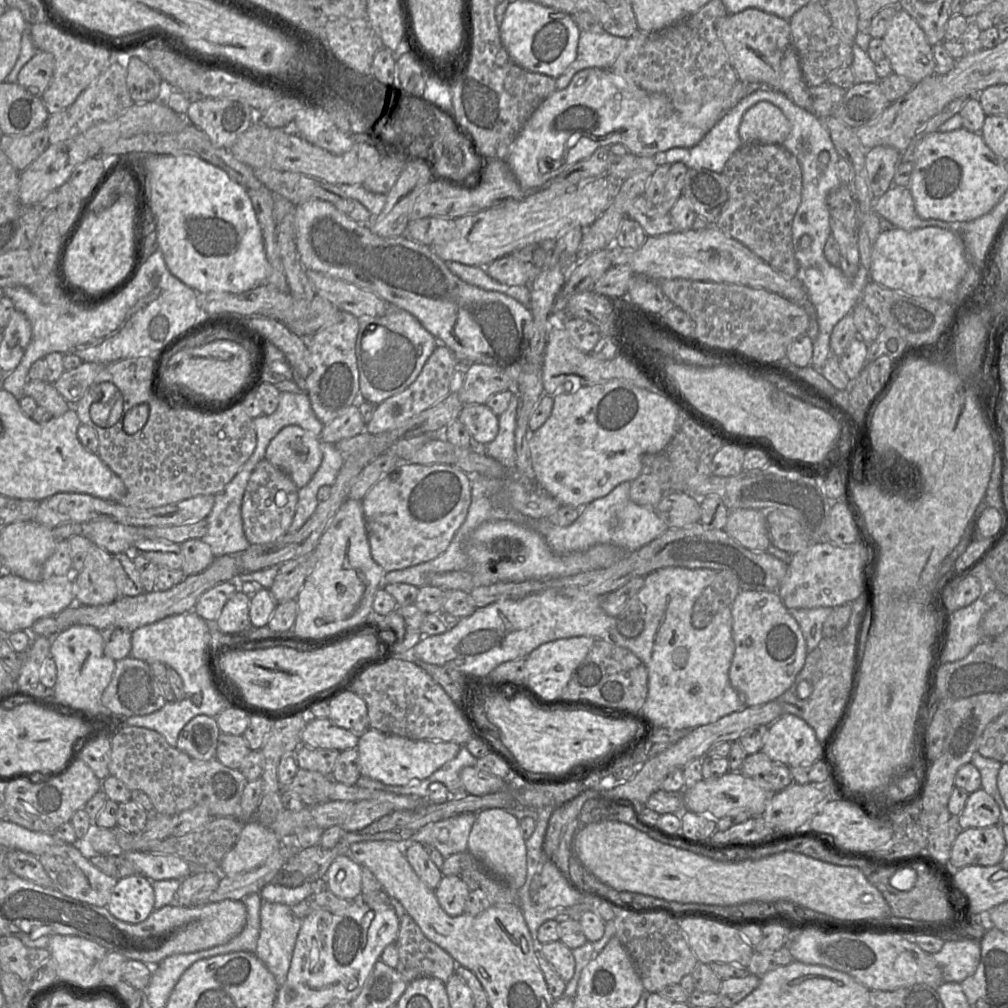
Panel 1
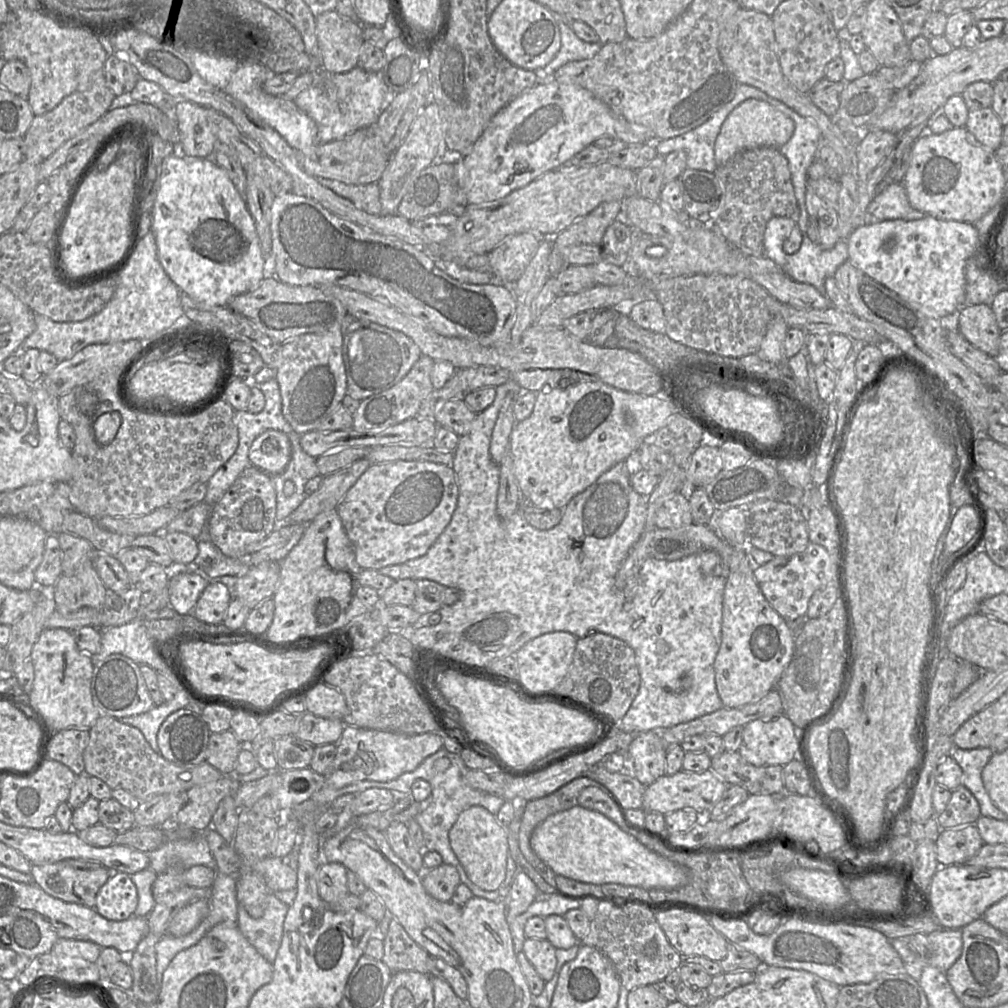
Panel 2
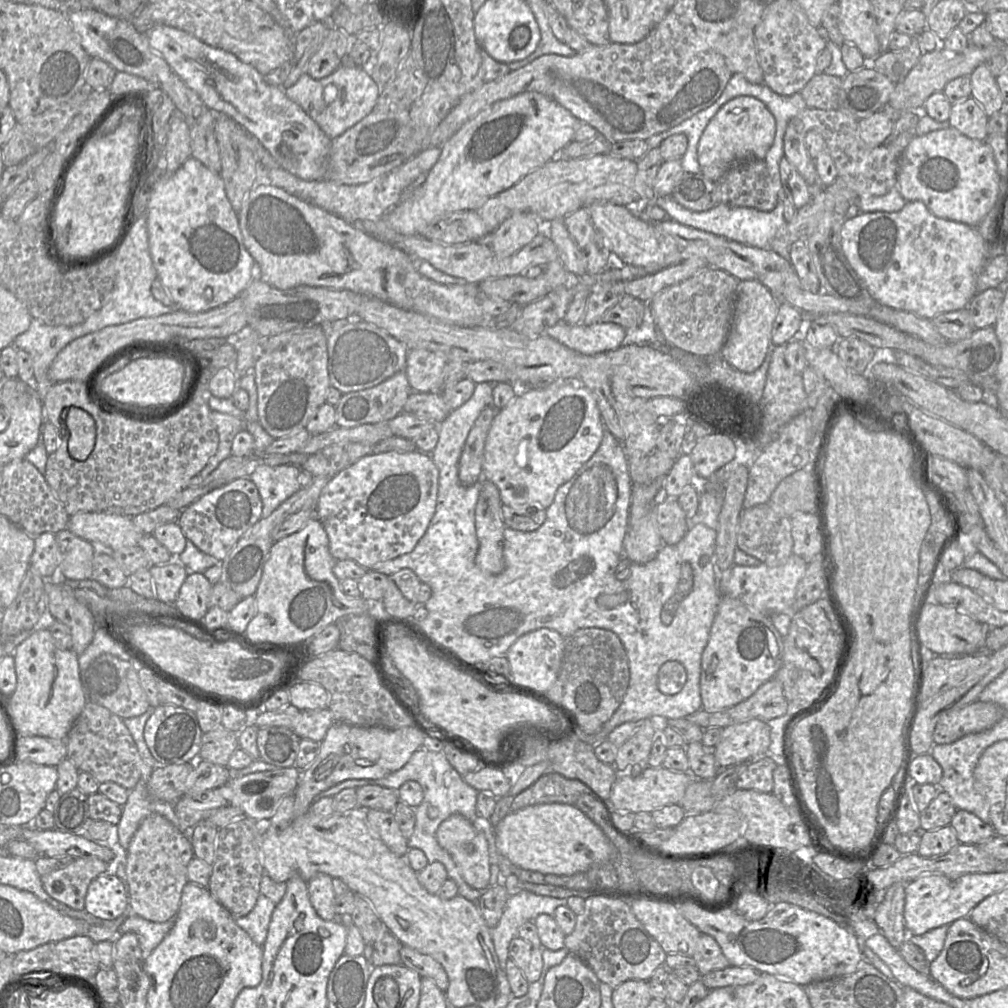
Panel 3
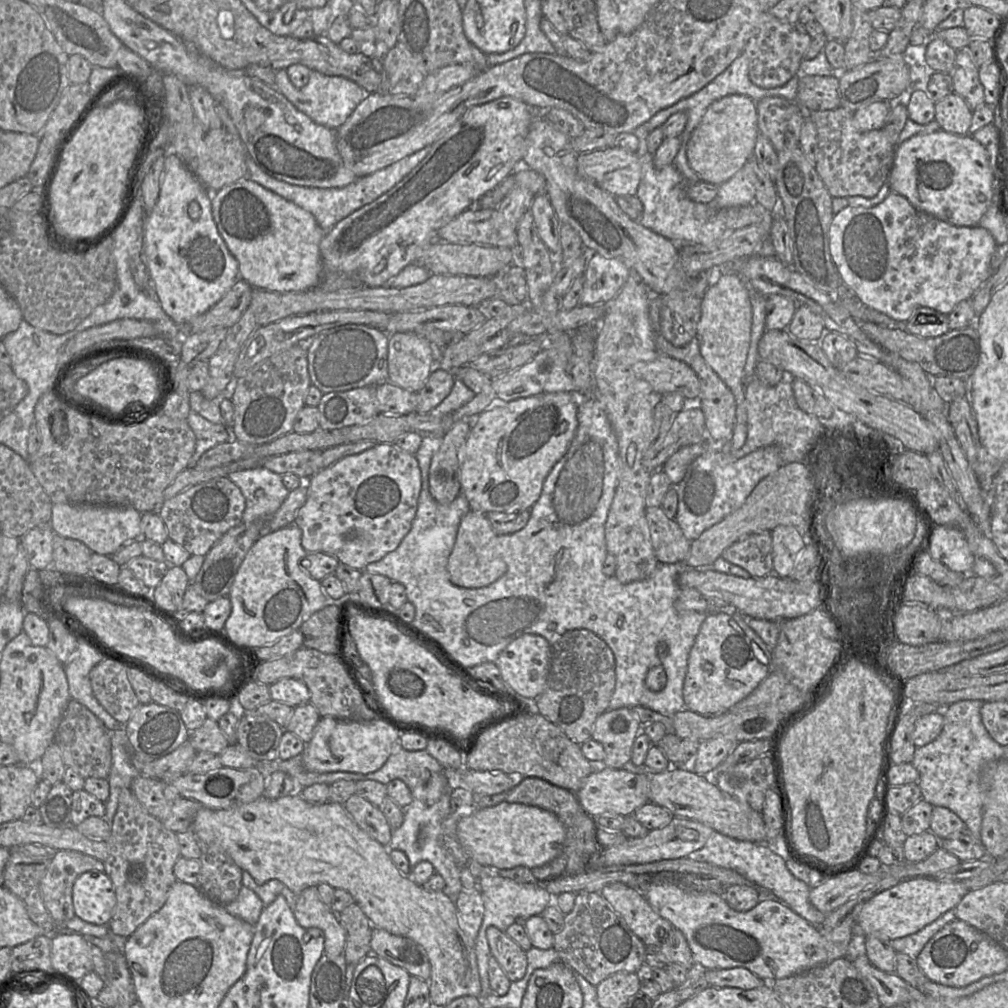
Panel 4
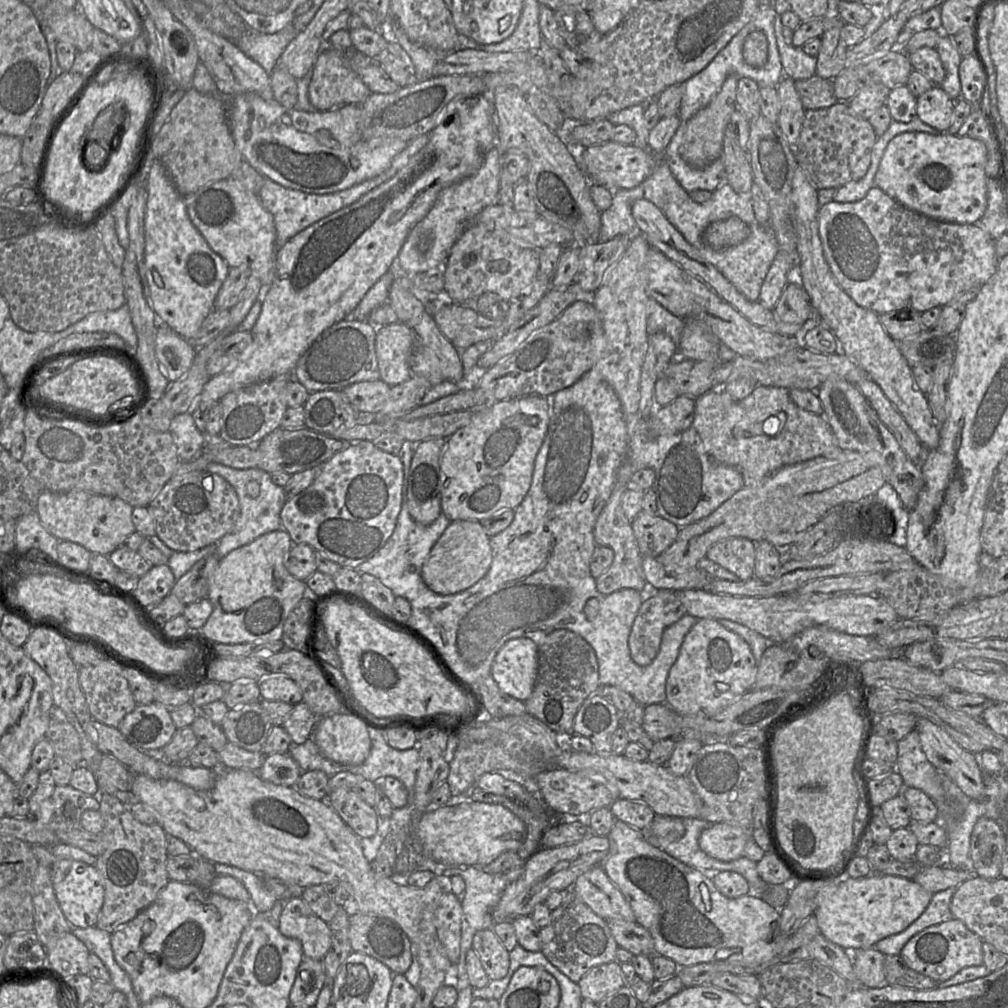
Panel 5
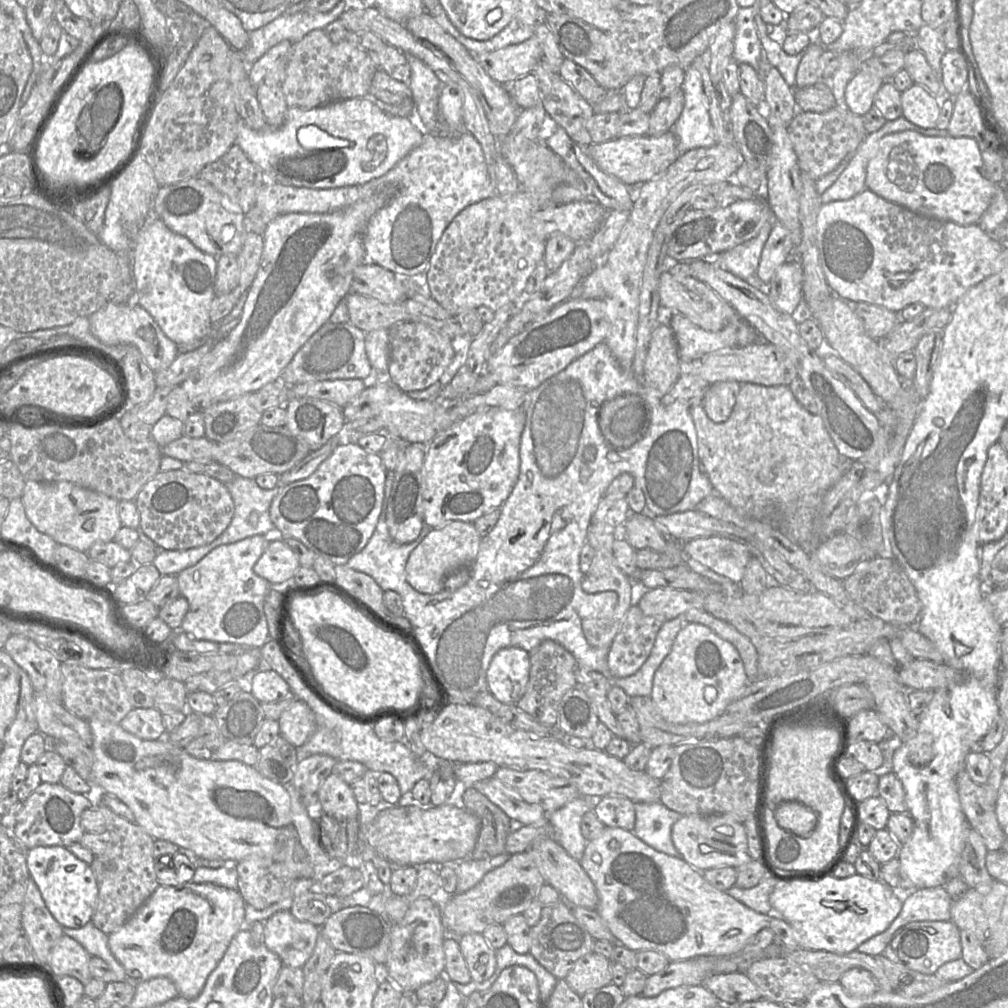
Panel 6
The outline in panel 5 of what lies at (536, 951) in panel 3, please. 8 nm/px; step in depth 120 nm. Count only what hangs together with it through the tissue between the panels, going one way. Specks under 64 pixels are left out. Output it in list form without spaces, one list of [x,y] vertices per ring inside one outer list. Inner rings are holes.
[[[481,929],[475,933],[472,940],[472,950],[476,952],[490,980],[502,979],[507,975],[510,966],[509,951],[502,945],[492,929]]]

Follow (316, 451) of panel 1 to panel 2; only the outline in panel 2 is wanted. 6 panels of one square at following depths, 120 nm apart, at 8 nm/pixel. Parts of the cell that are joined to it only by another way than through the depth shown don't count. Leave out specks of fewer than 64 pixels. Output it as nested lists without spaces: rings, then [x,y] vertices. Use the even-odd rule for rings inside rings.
[[[269,429],[256,438],[250,447],[250,464],[268,473],[282,473],[291,460],[293,445],[289,436],[282,430]]]

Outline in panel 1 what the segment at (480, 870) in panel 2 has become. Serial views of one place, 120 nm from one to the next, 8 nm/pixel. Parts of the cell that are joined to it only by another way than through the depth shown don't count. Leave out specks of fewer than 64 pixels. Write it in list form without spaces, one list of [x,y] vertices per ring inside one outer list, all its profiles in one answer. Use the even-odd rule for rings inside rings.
[[[488,808],[476,813],[468,838],[469,851],[485,870],[517,890],[527,879],[527,847],[519,819],[504,808]]]

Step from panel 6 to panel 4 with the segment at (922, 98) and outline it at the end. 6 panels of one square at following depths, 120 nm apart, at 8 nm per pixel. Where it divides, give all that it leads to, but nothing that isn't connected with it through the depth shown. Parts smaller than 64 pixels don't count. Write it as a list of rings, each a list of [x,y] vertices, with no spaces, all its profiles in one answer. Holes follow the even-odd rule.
[[[951,93],[935,103],[935,120],[942,130],[967,135],[970,133],[973,109],[958,94]]]

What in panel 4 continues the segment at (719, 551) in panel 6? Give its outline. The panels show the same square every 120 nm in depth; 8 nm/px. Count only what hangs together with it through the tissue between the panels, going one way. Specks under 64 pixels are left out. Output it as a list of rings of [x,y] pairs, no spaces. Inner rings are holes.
[[[771,531],[752,534],[734,542],[721,557],[745,569],[753,578],[773,573]]]

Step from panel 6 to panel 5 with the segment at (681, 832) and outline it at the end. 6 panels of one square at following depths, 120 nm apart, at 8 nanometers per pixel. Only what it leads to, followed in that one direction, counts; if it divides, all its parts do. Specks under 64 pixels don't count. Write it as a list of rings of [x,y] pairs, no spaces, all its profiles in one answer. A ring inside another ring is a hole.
[[[723,822],[713,823],[704,829],[698,843],[703,852],[721,861],[744,857],[758,862],[766,854],[751,834]]]

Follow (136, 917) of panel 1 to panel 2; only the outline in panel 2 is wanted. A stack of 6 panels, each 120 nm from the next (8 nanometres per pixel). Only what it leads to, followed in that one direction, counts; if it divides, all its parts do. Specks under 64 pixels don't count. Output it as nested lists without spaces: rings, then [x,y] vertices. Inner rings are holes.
[[[113,872],[97,892],[94,909],[108,920],[124,921],[134,915],[137,903],[137,889],[131,876]]]

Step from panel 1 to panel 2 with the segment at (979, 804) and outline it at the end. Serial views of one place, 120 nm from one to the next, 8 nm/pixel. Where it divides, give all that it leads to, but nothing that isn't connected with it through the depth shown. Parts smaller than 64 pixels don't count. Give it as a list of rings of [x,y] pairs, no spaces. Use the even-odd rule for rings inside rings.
[[[964,786],[952,790],[944,811],[935,817],[941,829],[972,825],[981,816],[980,806],[974,795]]]

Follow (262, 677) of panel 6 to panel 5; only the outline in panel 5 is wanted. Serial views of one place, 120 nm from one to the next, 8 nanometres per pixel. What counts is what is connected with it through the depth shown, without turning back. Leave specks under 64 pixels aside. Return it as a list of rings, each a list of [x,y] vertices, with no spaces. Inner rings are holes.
[[[285,674],[271,675],[256,682],[262,699],[283,701],[291,705],[303,700],[299,686]]]

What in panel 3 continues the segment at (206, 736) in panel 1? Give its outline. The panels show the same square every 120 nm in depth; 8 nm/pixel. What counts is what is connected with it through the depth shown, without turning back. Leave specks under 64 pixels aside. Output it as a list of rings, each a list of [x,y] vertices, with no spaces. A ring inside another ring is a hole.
[[[167,704],[155,707],[144,727],[147,747],[156,762],[161,764],[183,764],[197,760],[203,734],[194,711]]]

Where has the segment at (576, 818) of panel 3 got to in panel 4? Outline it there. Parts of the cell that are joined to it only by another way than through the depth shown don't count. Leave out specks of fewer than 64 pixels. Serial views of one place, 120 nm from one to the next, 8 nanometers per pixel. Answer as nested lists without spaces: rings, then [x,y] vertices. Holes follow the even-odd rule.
[[[506,801],[477,808],[462,817],[457,824],[456,834],[475,860],[499,869],[541,867],[561,854],[566,838],[564,825],[553,813],[535,806]]]

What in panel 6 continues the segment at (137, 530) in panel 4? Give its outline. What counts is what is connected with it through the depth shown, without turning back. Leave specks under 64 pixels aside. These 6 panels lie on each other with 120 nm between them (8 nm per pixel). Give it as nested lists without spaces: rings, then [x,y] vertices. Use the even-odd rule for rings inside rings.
[[[27,480],[21,500],[28,519],[37,530],[49,535],[57,543],[81,552],[87,552],[98,542],[114,541],[122,527],[117,499],[70,482]]]

